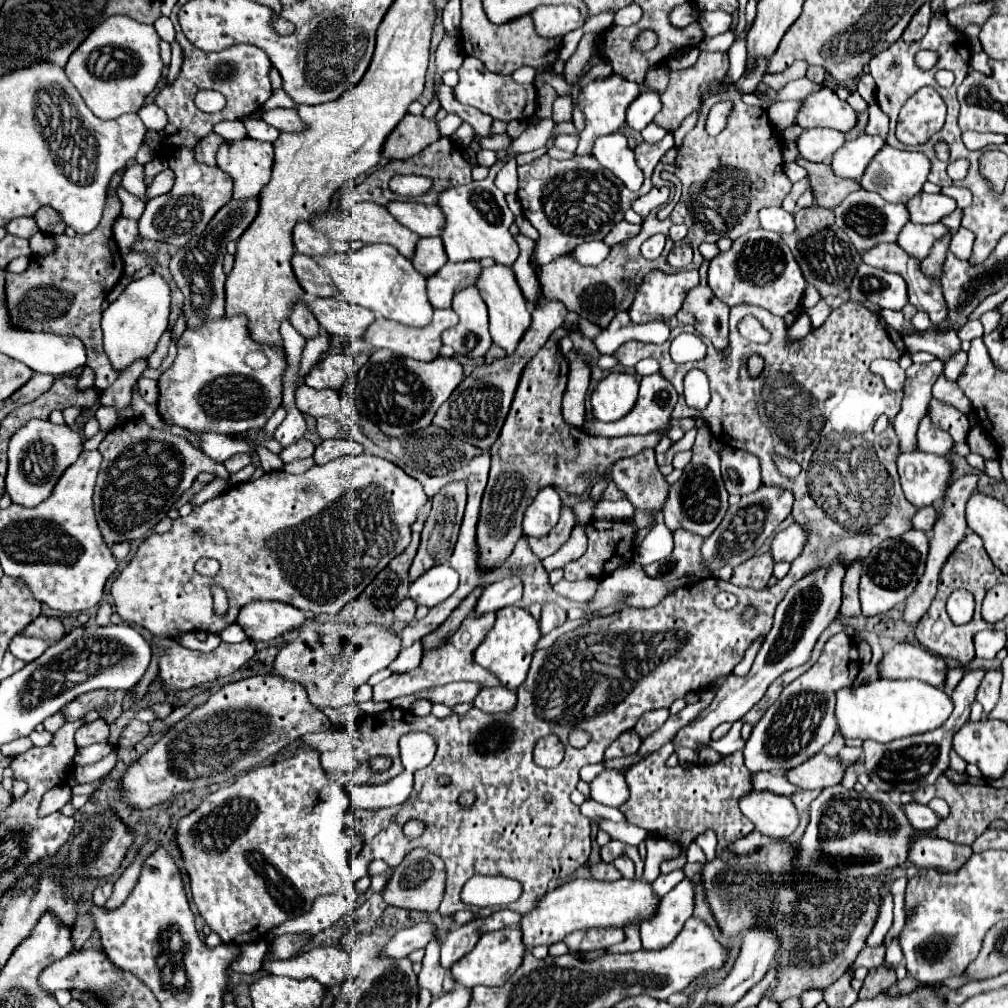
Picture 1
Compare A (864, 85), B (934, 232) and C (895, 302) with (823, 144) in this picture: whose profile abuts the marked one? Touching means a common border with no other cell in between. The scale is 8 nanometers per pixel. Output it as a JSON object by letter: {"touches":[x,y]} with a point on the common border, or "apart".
{"A":"apart","B":"apart","C":"apart"}

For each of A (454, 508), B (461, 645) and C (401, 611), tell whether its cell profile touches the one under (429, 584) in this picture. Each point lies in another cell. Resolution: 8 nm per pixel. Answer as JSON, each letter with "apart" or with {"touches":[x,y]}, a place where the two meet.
{"A":{"touches":[427,570]},"B":"apart","C":{"touches":[413,600]}}

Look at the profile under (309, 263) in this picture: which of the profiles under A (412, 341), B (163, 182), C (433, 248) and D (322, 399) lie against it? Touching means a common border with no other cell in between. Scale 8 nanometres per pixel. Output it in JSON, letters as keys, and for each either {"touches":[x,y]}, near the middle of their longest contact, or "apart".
{"A":"apart","B":"apart","C":"apart","D":"apart"}

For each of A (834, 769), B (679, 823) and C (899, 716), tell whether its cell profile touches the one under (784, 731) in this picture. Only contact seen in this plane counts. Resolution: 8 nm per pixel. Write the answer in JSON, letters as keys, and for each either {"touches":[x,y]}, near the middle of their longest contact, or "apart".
{"A":{"touches":[803,762]},"B":{"touches":[743,762]},"C":{"touches":[835,705]}}

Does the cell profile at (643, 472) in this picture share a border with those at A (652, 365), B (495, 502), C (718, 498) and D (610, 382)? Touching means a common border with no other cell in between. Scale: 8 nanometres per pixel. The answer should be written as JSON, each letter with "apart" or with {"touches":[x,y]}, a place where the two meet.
{"A":"apart","B":{"touches":[629,456]},"C":{"touches":[666,498]},"D":"apart"}

